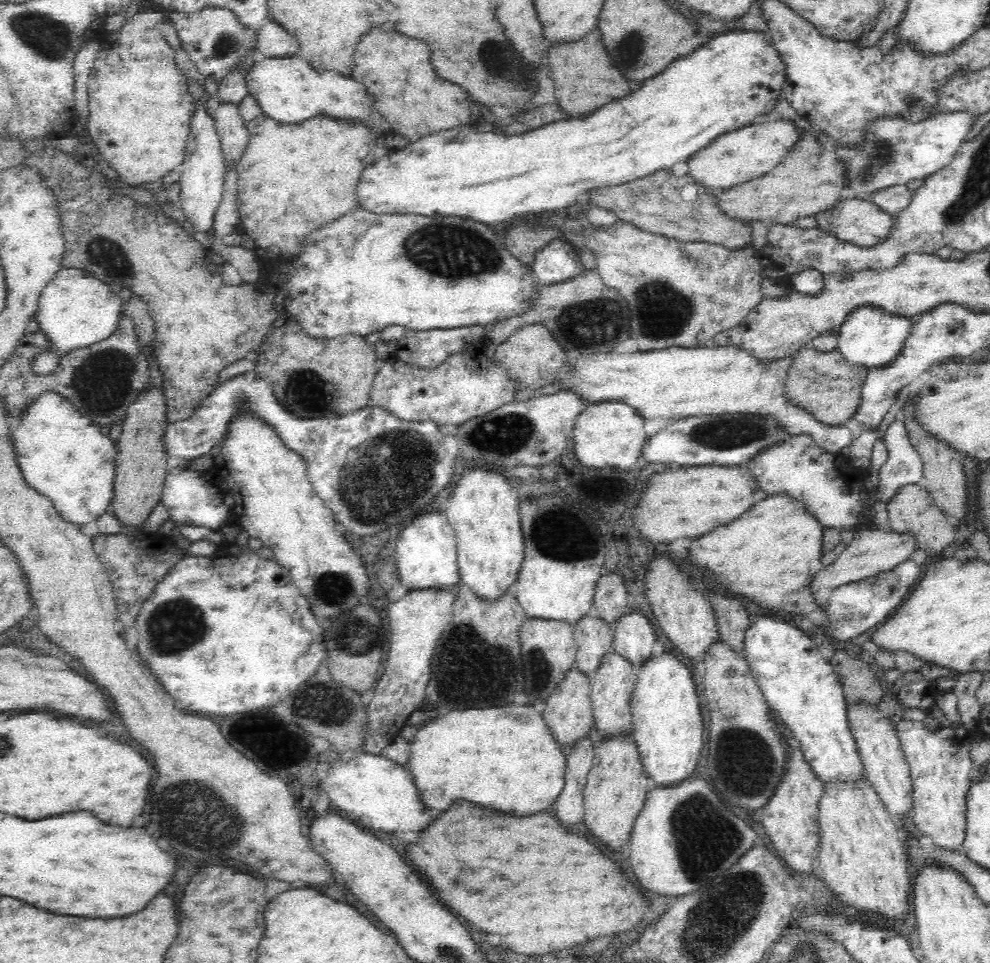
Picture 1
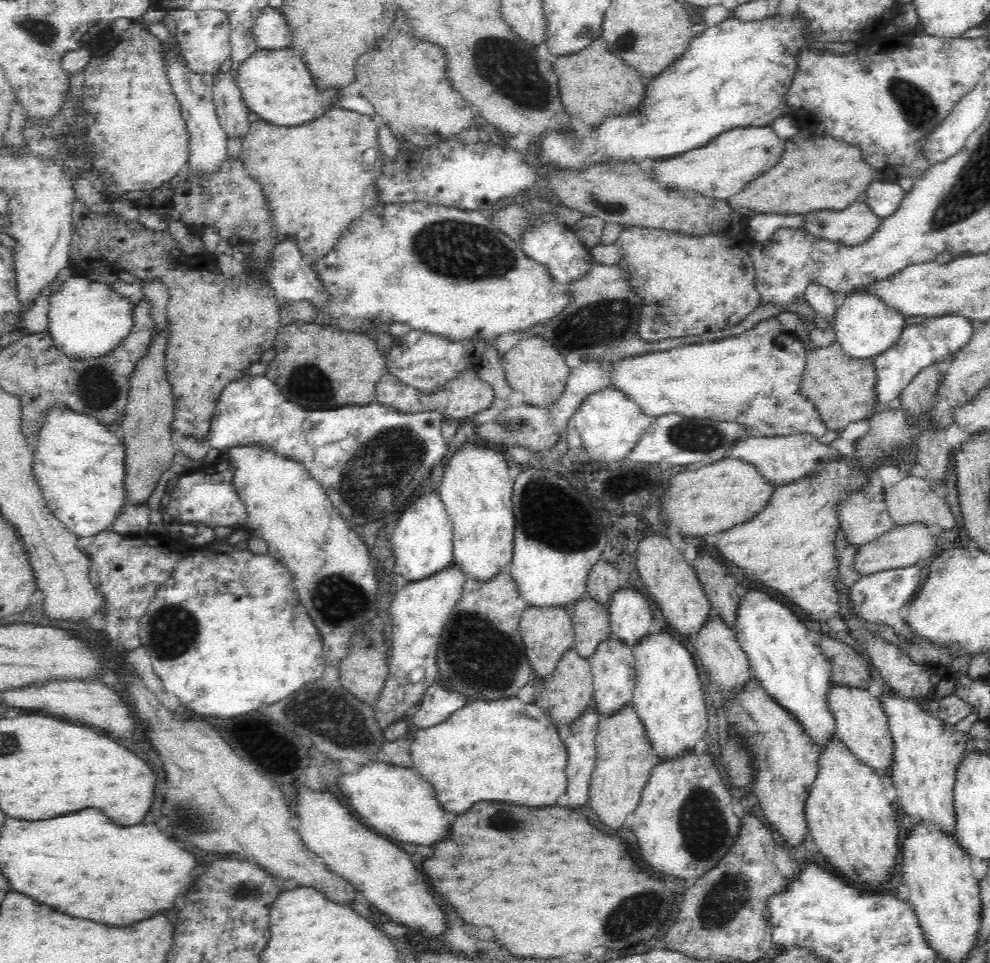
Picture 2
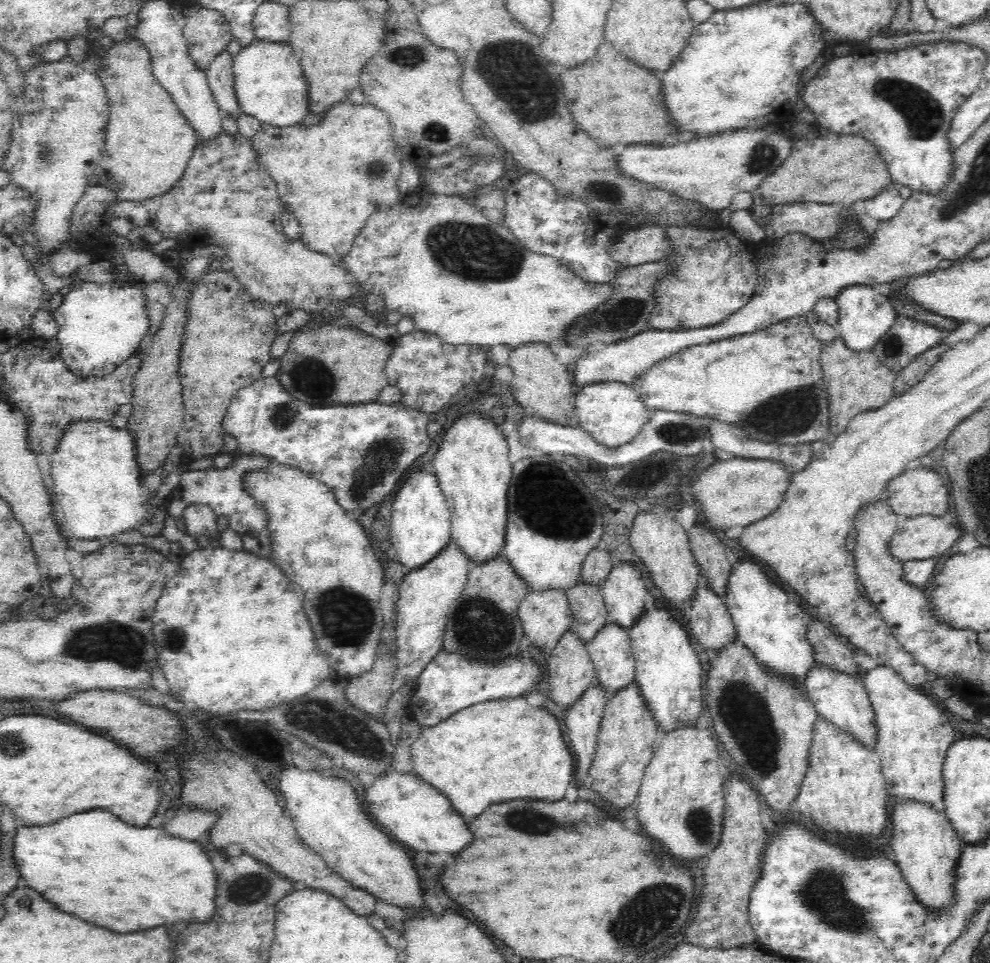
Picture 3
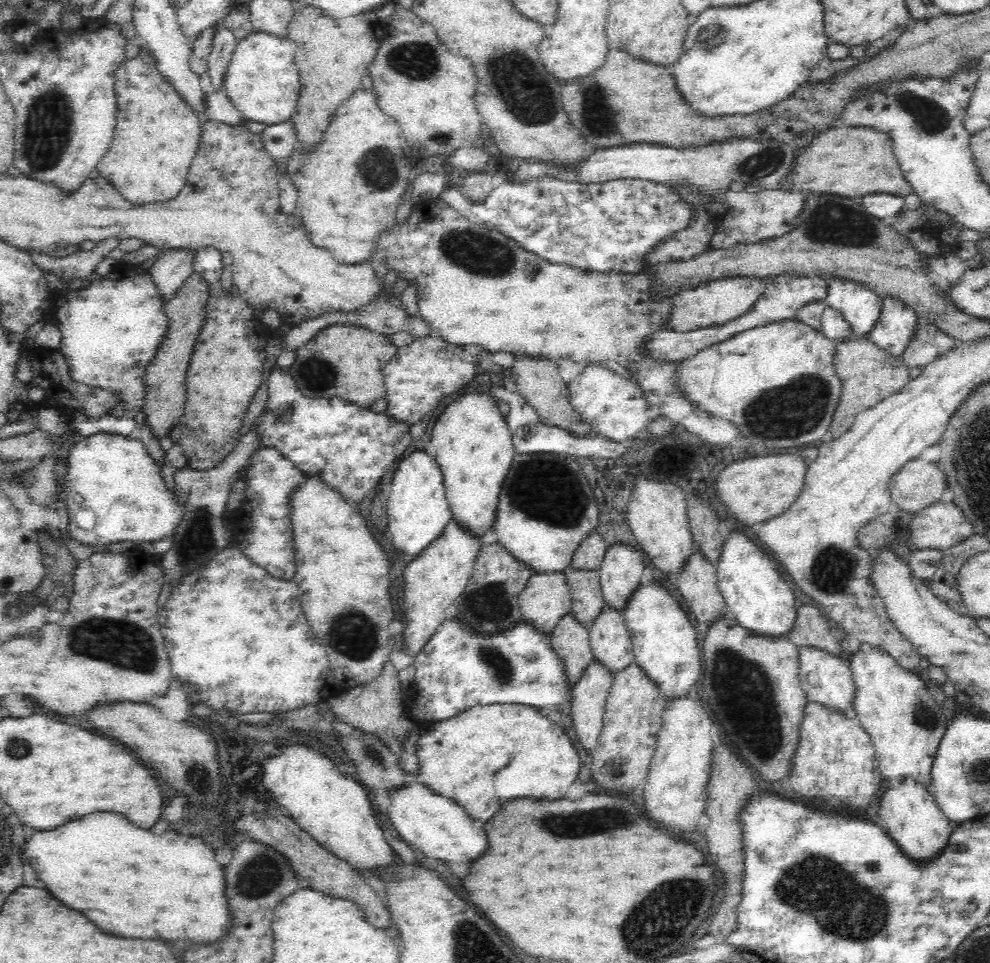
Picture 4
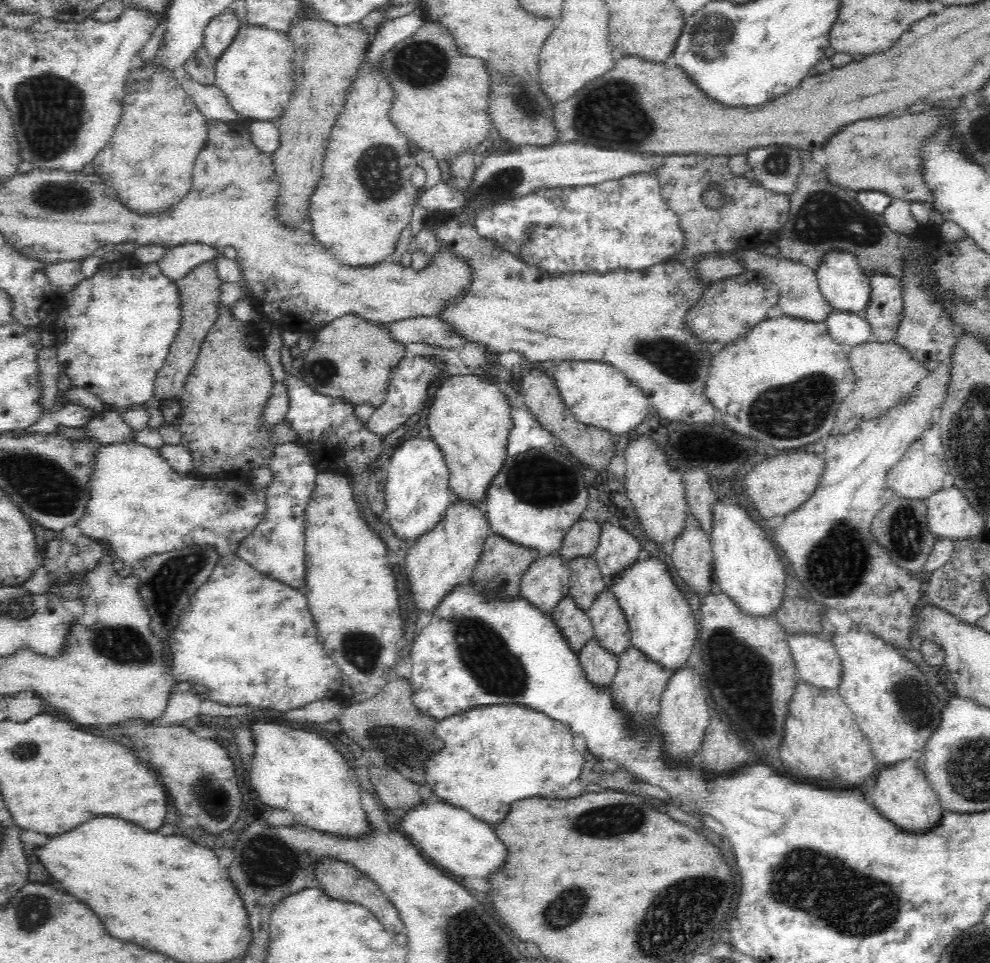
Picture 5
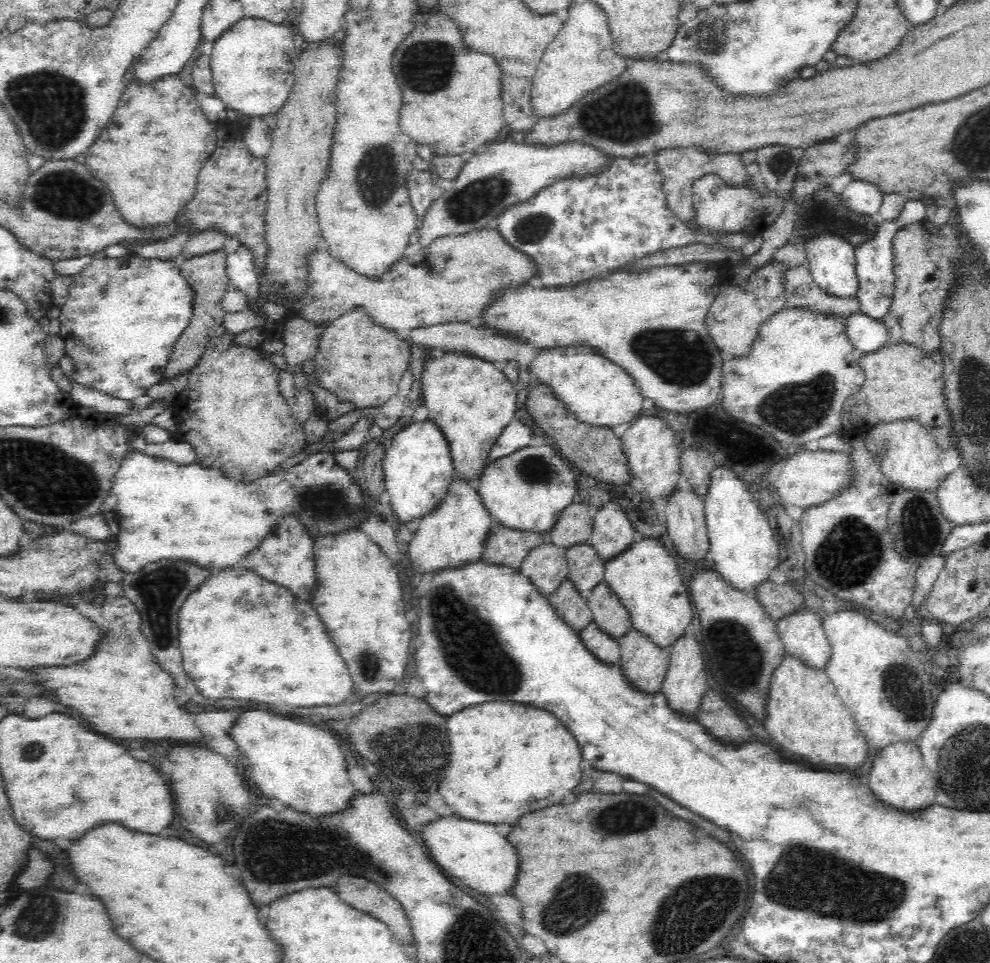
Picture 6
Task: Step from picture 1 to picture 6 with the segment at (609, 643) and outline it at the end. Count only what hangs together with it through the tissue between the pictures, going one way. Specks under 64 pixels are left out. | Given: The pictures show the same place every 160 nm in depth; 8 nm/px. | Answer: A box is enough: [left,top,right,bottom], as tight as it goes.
[565,543,605,601]

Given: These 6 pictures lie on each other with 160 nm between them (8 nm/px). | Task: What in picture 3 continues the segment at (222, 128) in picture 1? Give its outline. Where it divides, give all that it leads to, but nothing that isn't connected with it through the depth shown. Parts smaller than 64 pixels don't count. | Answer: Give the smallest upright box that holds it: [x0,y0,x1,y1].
[204,50,243,118]

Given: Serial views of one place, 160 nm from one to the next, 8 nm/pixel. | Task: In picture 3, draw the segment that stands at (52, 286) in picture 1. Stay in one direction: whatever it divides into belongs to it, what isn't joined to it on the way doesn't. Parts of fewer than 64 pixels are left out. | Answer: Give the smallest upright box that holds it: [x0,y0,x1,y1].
[53,282,149,376]

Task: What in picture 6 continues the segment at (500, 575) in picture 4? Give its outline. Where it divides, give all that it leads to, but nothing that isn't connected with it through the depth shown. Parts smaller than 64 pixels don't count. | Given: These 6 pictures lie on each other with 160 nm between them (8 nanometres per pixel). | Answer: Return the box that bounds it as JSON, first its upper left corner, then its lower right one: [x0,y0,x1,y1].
[481,525,547,572]

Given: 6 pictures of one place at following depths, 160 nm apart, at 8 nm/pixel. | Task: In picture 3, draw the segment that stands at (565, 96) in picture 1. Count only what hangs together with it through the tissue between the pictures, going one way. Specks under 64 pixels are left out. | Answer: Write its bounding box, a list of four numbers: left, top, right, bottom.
[560,44,679,146]

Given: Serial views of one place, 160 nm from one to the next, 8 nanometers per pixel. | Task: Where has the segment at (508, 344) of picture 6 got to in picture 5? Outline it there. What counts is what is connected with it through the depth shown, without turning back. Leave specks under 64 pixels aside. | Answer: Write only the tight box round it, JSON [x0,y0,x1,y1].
[378,316,466,348]

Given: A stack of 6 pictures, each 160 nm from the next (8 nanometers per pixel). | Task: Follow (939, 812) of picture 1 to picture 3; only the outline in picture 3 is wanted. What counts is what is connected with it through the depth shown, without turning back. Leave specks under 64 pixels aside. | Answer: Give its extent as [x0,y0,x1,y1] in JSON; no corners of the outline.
[862,667,959,810]

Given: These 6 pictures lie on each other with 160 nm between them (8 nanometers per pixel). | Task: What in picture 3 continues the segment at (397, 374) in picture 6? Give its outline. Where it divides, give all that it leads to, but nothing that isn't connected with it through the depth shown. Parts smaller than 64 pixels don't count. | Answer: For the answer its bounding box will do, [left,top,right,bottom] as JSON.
[273,321,392,408]

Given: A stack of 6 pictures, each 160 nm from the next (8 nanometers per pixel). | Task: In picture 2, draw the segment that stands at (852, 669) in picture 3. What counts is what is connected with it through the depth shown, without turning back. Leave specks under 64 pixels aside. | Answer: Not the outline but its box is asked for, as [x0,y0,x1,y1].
[817,632,870,690]

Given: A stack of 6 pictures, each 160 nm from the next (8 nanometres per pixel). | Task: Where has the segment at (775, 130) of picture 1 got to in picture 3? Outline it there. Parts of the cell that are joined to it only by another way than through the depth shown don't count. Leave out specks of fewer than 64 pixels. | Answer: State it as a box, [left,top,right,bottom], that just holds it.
[618,128,791,242]

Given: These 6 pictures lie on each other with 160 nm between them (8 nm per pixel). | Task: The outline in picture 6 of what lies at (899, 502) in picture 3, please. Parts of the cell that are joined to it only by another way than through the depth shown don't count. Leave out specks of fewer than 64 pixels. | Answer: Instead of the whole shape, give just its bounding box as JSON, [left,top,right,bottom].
[867,420,960,492]

